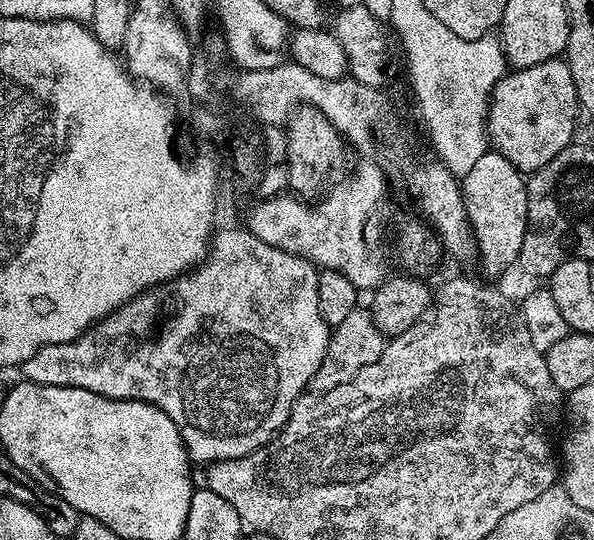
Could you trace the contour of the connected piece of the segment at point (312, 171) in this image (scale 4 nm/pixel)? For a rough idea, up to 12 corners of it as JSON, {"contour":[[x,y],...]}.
{"contour":[[313,105],[284,131],[288,188],[320,198],[345,138]]}

